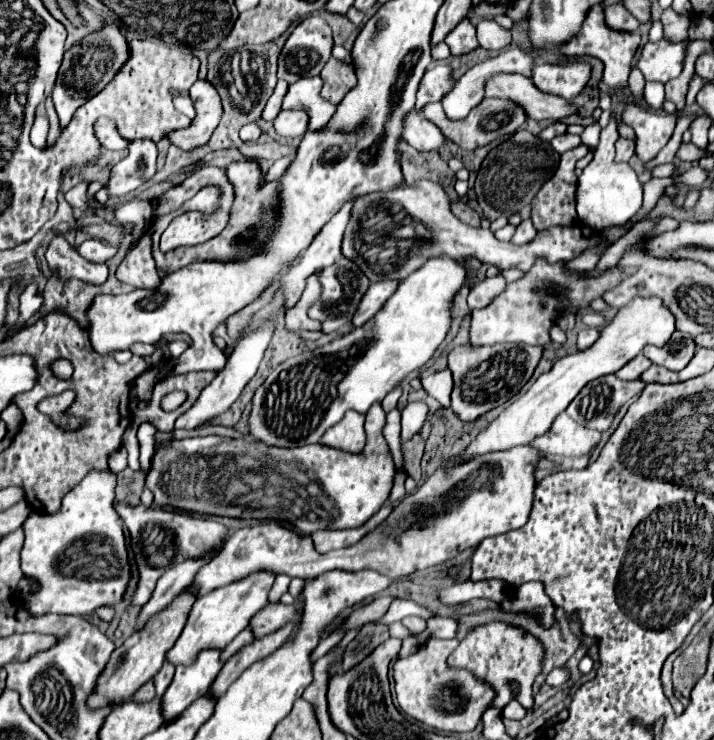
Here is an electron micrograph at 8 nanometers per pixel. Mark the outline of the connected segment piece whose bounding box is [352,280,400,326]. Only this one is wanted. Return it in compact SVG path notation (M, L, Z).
M380 280L380 282L374 282L368 292L364 294L354 318L352 318L352 324L354 326L362 326L366 324L384 304L386 300L392 296L392 292L396 292L398 288L398 280Z

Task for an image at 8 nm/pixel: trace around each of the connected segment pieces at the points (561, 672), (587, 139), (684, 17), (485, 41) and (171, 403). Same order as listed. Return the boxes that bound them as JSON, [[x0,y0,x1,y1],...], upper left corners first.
[[546,666,570,686],[580,124,600,146],[660,8,690,40],[476,20,512,50],[161,391,187,411]]

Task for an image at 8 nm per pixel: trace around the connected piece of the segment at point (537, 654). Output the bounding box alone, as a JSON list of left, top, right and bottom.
[448,620,546,710]

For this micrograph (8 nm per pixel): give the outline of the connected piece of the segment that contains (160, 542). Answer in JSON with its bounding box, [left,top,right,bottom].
[116,504,230,606]

